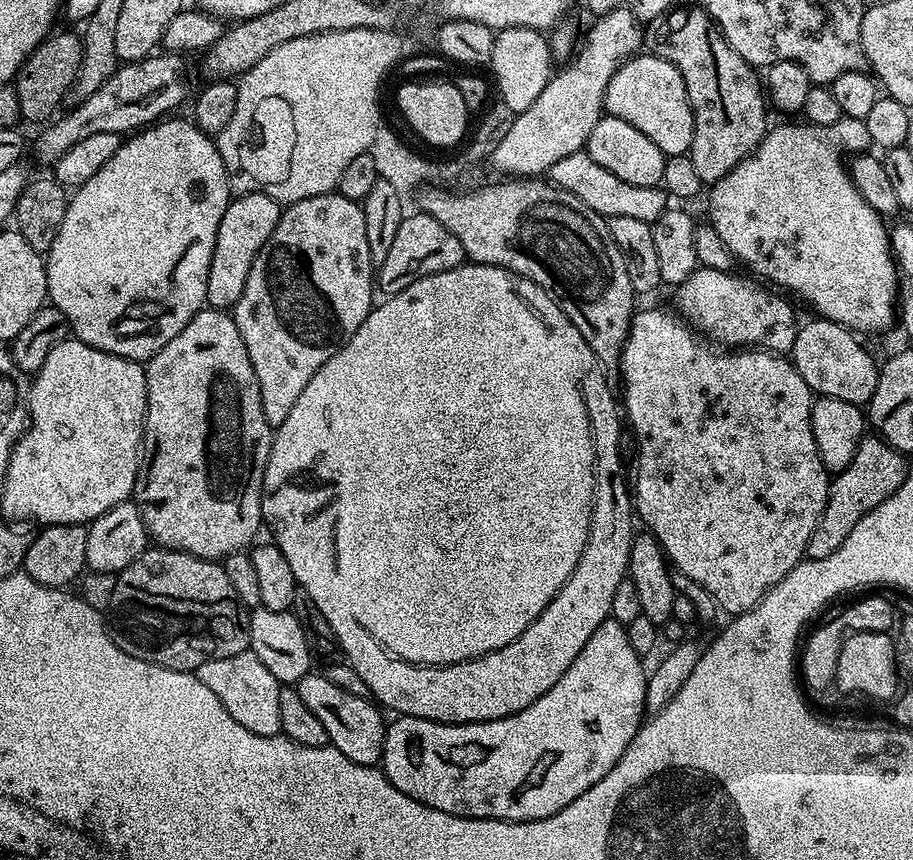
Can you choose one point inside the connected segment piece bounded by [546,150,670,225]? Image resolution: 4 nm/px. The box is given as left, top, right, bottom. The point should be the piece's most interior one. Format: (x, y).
(607, 195)

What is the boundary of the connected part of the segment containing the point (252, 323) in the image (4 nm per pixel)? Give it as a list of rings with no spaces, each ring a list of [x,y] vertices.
[[[335,191],[328,193],[327,196],[302,198],[298,202],[287,205],[281,211],[278,226],[274,226],[262,250],[258,250],[254,258],[254,266],[250,266],[250,274],[246,274],[246,286],[242,290],[242,298],[238,298],[235,308],[231,309],[232,317],[236,319],[238,326],[238,334],[242,334],[242,342],[246,342],[250,362],[254,362],[254,374],[258,374],[258,386],[262,394],[262,414],[273,430],[280,428],[282,422],[286,422],[294,402],[298,402],[302,390],[306,390],[306,382],[310,382],[310,378],[318,374],[321,366],[330,358],[334,358],[334,354],[338,354],[338,350],[342,350],[346,342],[350,342],[358,326],[362,326],[362,322],[370,315],[374,307],[372,288],[374,292],[374,265],[370,258],[370,245],[366,243],[366,218],[363,207],[357,201],[341,196],[339,191]]]

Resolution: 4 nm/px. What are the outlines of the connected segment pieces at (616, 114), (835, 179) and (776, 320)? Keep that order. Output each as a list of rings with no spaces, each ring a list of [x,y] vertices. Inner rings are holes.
[[[637,54],[621,64],[619,70],[614,74],[614,78],[610,78],[610,86],[606,86],[606,94],[604,95],[604,112],[614,118],[622,118],[622,122],[630,122],[630,126],[634,126],[634,130],[642,130],[642,134],[646,134],[646,138],[650,138],[650,142],[654,142],[654,146],[658,146],[658,150],[664,152],[665,157],[683,156],[691,149],[692,139],[696,133],[696,123],[694,122],[694,114],[692,113],[692,103],[686,94],[686,82],[682,78],[682,74],[670,62],[666,62],[662,58],[651,54]]]
[[[807,122],[799,123],[780,124],[777,128],[776,125],[769,127],[755,150],[745,160],[738,162],[738,166],[734,166],[734,170],[730,170],[730,174],[726,174],[726,178],[722,178],[717,184],[711,185],[712,216],[710,216],[710,223],[714,226],[714,230],[718,230],[718,236],[722,238],[722,242],[726,242],[732,256],[739,263],[741,260],[749,268],[747,271],[753,277],[759,278],[785,293],[793,292],[794,295],[801,296],[806,303],[812,304],[813,310],[816,311],[813,313],[817,317],[832,320],[835,324],[840,324],[844,328],[851,328],[857,334],[864,334],[867,328],[872,332],[880,332],[883,330],[884,324],[880,321],[879,272],[884,272],[887,268],[890,268],[890,270],[896,268],[896,257],[891,243],[889,243],[890,228],[882,219],[880,213],[872,209],[870,202],[866,202],[866,198],[862,198],[862,194],[858,192],[858,186],[854,186],[852,181],[849,165],[846,160],[840,157],[843,152],[848,152],[847,154],[863,153],[865,151],[865,141],[863,139],[861,139],[862,141],[847,140],[844,136],[836,136],[838,134],[836,128],[814,128]]]
[[[697,266],[686,282],[675,285],[675,311],[709,341],[765,352],[791,353],[798,327],[795,310],[783,300],[785,297],[779,291],[747,275],[736,275],[735,271],[723,272]]]

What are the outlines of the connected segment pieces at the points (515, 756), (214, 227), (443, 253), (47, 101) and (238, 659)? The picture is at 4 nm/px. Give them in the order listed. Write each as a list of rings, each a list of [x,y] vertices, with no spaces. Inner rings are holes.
[[[606,619],[602,622],[602,626],[598,626],[598,630],[594,630],[594,634],[590,634],[590,638],[586,638],[586,646],[578,650],[578,658],[570,662],[566,674],[562,674],[562,678],[558,678],[558,682],[554,682],[554,686],[550,686],[550,690],[546,690],[542,698],[532,700],[530,706],[518,710],[518,714],[510,714],[506,718],[497,720],[483,720],[477,724],[439,724],[426,718],[397,715],[393,719],[396,721],[393,724],[391,721],[384,733],[382,771],[393,786],[402,790],[402,794],[422,802],[428,808],[442,810],[442,814],[454,814],[471,820],[511,820],[513,822],[550,818],[558,814],[558,810],[570,806],[574,798],[586,794],[590,786],[602,782],[602,778],[606,778],[606,774],[610,774],[610,770],[614,770],[614,766],[624,757],[626,746],[630,746],[634,734],[646,718],[644,699],[646,698],[648,672],[644,664],[645,661],[634,650],[634,646],[630,646],[627,627],[619,624],[617,620]]]
[[[164,118],[147,128],[141,128],[135,134],[129,135],[121,143],[120,149],[86,182],[82,187],[71,193],[65,217],[58,226],[57,236],[46,253],[46,282],[48,283],[48,300],[51,307],[62,310],[66,314],[71,335],[81,340],[83,344],[94,346],[103,352],[121,356],[127,360],[146,362],[174,334],[181,332],[184,327],[198,314],[206,304],[206,278],[210,274],[210,262],[214,258],[214,242],[218,234],[218,226],[222,222],[222,214],[226,214],[230,199],[228,171],[222,162],[222,154],[216,148],[215,139],[209,133],[203,132],[191,119],[172,120]]]
[[[417,211],[415,215],[405,215],[402,226],[398,226],[394,243],[386,253],[386,262],[378,265],[378,288],[379,291],[380,288],[384,291],[385,297],[406,290],[406,286],[418,282],[418,278],[426,278],[430,274],[438,274],[465,263],[462,242],[458,242],[458,238],[454,238],[454,234],[446,230],[446,226],[434,222],[434,218],[430,218],[425,212]]]
[[[60,32],[41,39],[28,55],[16,74],[14,87],[18,94],[21,117],[27,120],[44,120],[57,115],[56,107],[65,103],[70,86],[82,66],[82,39],[72,32]],[[56,112],[56,113],[55,113]],[[48,116],[48,117],[47,117]]]
[[[251,650],[242,654],[230,654],[230,658],[214,658],[210,662],[202,662],[195,670],[195,676],[216,695],[218,702],[230,710],[230,718],[246,730],[259,736],[281,735],[282,717],[278,714],[278,694],[282,687],[280,681],[262,666],[262,658],[258,658]]]

